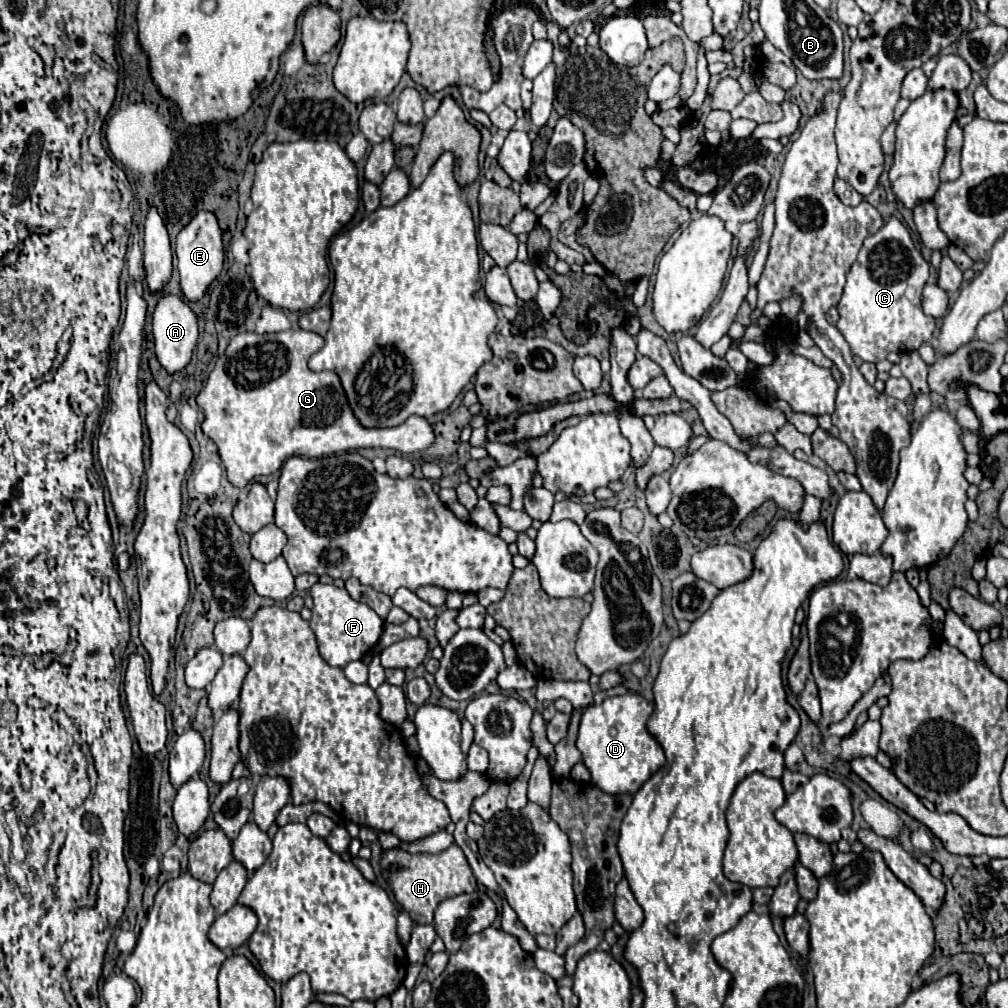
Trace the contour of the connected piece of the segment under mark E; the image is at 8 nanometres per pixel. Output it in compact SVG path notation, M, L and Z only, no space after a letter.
M210 210L198 212L178 234L176 238L176 256L178 256L178 272L182 294L186 300L200 300L206 288L216 280L224 266L224 246L222 246L222 230L218 226L218 218Z

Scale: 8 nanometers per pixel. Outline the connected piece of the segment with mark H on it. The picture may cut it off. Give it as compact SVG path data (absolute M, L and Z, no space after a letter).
M452 844L448 850L440 854L408 854L400 848L384 850L380 856L380 868L384 880L390 884L396 902L410 914L414 922L430 924L434 908L450 898L464 892L474 892L478 882L472 874L472 868L460 850L460 846Z

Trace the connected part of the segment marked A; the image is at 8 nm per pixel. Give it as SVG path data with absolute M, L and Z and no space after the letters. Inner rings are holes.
M164 294L154 310L154 320L152 320L152 332L154 332L154 344L156 344L156 358L162 364L166 372L178 372L182 370L190 358L192 350L198 340L198 318L188 306L188 302L180 296L174 294Z

